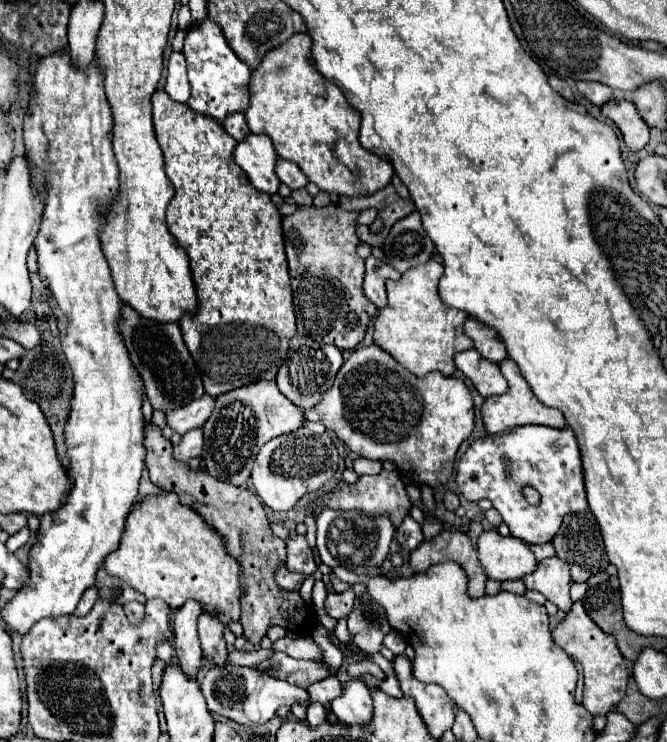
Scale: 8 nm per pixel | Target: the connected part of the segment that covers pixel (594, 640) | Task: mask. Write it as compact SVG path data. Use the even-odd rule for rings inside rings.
M574 602L572 610L566 614L566 620L556 626L552 632L554 644L558 644L564 652L568 652L572 658L576 658L582 664L584 670L584 698L582 706L592 714L608 714L626 694L628 684L628 670L620 668L622 654L616 646L616 640L612 634L606 634L602 628L598 628L592 618L584 612L583 604Z

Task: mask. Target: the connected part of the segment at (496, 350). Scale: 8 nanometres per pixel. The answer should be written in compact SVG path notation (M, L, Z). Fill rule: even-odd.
M468 318L468 320L464 322L464 334L474 340L474 348L476 348L486 360L490 360L490 362L500 362L500 360L506 358L506 348L504 348L504 344L500 342L498 334L496 334L492 328L488 328L488 326L484 326L484 324Z

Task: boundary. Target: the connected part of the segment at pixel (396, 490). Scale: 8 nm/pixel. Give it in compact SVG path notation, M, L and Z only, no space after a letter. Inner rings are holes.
M382 470L380 474L376 476L360 476L360 480L356 484L346 484L346 482L338 482L338 486L328 492L328 494L322 494L320 498L312 500L308 504L308 514L316 518L316 514L320 514L320 510L358 510L366 516L388 516L392 520L392 524L398 528L402 524L402 520L408 516L408 510L412 508L408 496L406 496L406 490L404 490L404 482L400 480L400 476L396 472L388 472L388 470Z

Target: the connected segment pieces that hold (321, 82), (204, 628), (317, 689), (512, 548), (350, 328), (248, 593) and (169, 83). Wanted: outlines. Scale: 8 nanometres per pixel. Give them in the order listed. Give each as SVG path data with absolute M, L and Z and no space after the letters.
M296 34L288 42L284 42L284 46L270 50L262 58L260 66L252 72L250 106L244 112L246 122L254 134L268 134L278 156L296 162L300 170L306 174L306 178L314 182L322 192L354 196L354 190L362 190L362 194L374 194L376 190L390 184L390 178L394 174L392 164L360 146L358 142L360 114L346 102L342 90L336 84L326 82L326 78L318 74L312 62L310 46L312 40L308 34Z
M206 610L200 614L198 620L198 634L202 642L204 658L212 658L216 666L226 664L226 640L224 640L226 626L216 618L216 614L208 614Z
M334 676L334 678L326 678L322 682L316 682L312 686L308 686L308 694L310 694L310 702L318 702L322 704L324 708L328 708L328 704L342 692L342 686L340 686L340 680Z
M490 530L490 532L482 532L480 538L478 538L478 544L476 544L476 550L478 550L478 560L480 560L480 566L484 570L484 574L490 578L490 580L498 580L498 582L504 582L504 580L518 580L526 574L530 574L534 568L536 568L536 558L534 554L528 550L528 544L514 538L514 536L508 536L508 538L502 538L498 534L498 530Z
M334 204L326 208L316 208L316 206L296 208L292 216L282 218L298 334L308 336L320 344L332 344L340 350L356 350L356 346L366 334L370 320L378 312L378 308L372 306L372 302L368 302L368 298L362 292L364 260L356 254L360 246L360 238L356 234L356 218L358 216L354 216L354 212L348 212Z
M156 426L146 428L144 446L150 480L160 490L174 492L180 498L180 502L184 502L184 506L192 506L204 518L204 522L208 522L216 530L216 534L220 534L228 554L232 554L236 562L240 562L240 584L242 584L240 622L244 626L244 636L252 644L258 644L270 624L308 632L314 626L314 616L310 614L310 608L306 608L298 592L282 590L274 582L276 566L286 560L286 544L282 538L276 538L272 534L270 522L266 520L264 514L264 506L260 504L256 494L220 482L202 470L188 470L186 464L178 464L172 458L172 444L162 436L160 428Z
M172 52L168 62L168 80L166 80L166 94L170 94L176 102L186 102L190 97L190 83L186 76L186 60L182 52Z

